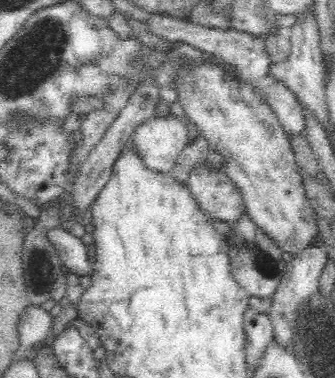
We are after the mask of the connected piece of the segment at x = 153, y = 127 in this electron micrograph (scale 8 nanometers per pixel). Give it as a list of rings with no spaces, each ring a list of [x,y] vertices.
[[[157,110],[132,129],[127,144],[127,152],[138,156],[146,168],[159,173],[167,173],[174,160],[177,159],[178,153],[187,145],[188,131],[186,126],[185,118],[169,112],[161,114]]]

